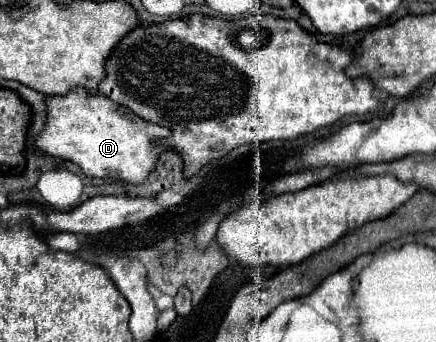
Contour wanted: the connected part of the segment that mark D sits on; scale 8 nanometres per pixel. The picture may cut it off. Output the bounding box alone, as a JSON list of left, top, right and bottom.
[37,88,171,184]

